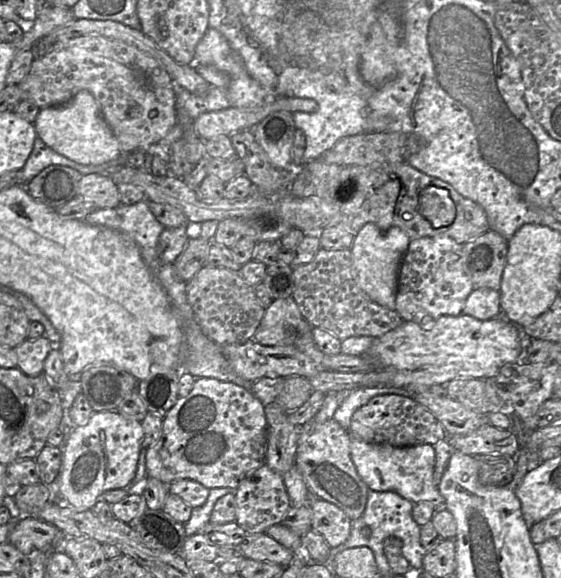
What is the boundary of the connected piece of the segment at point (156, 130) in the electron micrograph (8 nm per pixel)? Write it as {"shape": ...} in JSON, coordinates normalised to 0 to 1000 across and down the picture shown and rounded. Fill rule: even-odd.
{"shape":[[[141,62],[102,71],[93,87],[77,99],[64,99],[46,133],[32,145],[39,173],[52,173],[62,178],[71,189],[114,182],[123,176],[141,157],[157,156],[176,182],[178,192],[210,240],[219,265],[230,265],[248,254],[260,254],[285,244],[307,223],[314,211],[314,149],[301,126],[273,99],[248,87],[244,81],[221,71],[198,67],[184,62]]]}

